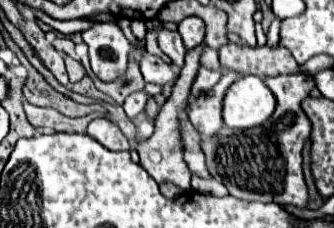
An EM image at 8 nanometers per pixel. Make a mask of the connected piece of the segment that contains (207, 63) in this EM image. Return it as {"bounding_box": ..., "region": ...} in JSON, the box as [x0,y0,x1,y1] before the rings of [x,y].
{"bounding_box":[200,46,221,70],"region":[[[208,46],[204,48],[200,62],[202,66],[213,70],[217,70],[221,66],[219,62],[218,52]]]}

